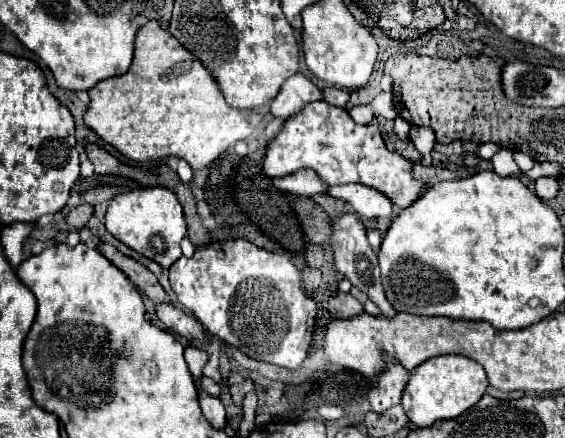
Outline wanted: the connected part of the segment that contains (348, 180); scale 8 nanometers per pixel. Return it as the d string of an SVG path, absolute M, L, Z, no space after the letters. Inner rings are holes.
M325 100L319 102L311 102L307 104L299 114L291 116L285 126L281 128L281 132L273 138L273 142L267 146L267 156L263 162L263 172L269 178L277 178L277 176L285 176L285 174L293 174L301 168L311 168L317 172L317 176L327 184L327 186L341 186L341 184L363 184L369 188L375 188L377 192L385 194L393 206L397 208L409 208L411 204L415 204L419 200L419 196L427 190L425 182L415 178L411 172L411 162L407 158L403 158L397 152L387 150L385 140L379 132L379 128L375 124L355 124L353 118L349 116L349 112L345 108L337 108L327 104Z

